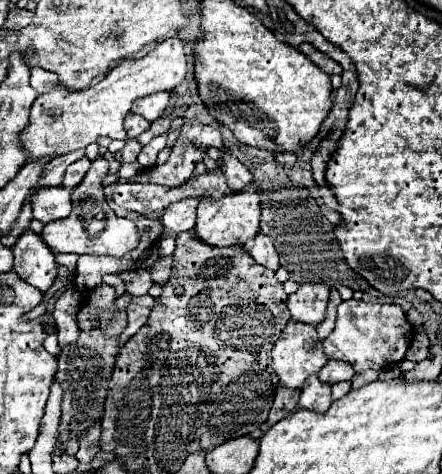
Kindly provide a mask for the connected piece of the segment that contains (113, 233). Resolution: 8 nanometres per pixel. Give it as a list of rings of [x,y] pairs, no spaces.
[[[98,156],[84,180],[74,188],[72,192],[72,214],[64,220],[46,224],[42,232],[44,244],[52,252],[68,252],[68,254],[110,254],[110,256],[124,256],[132,248],[138,246],[140,234],[136,230],[136,224],[128,218],[118,218],[106,198],[102,188],[102,178],[108,174],[108,160]]]

